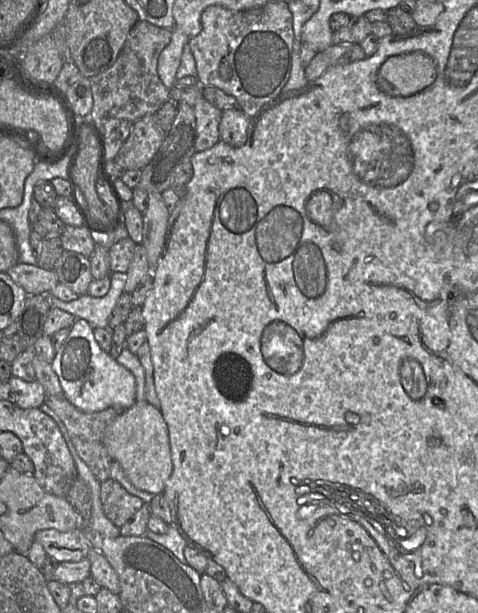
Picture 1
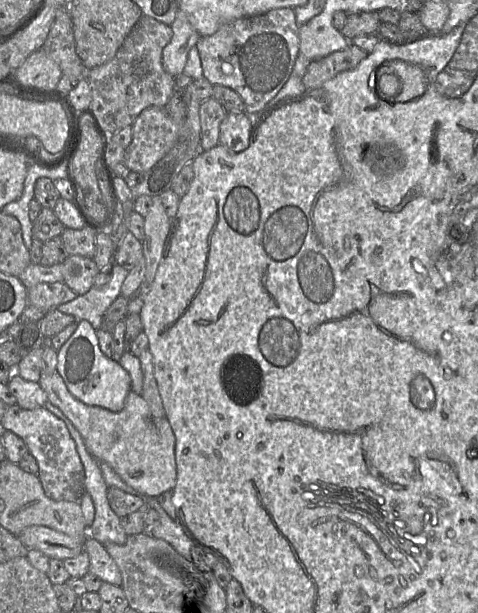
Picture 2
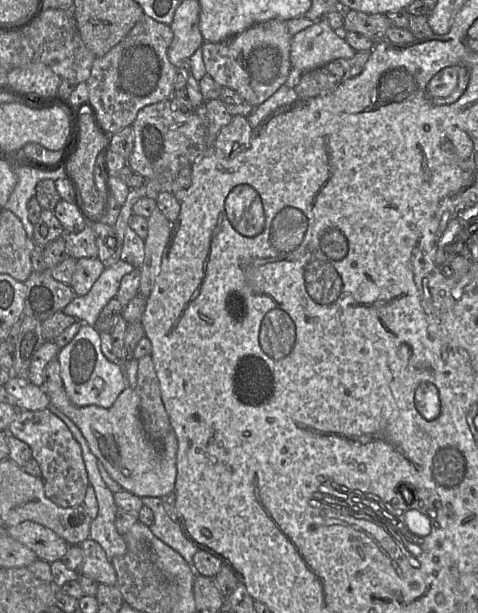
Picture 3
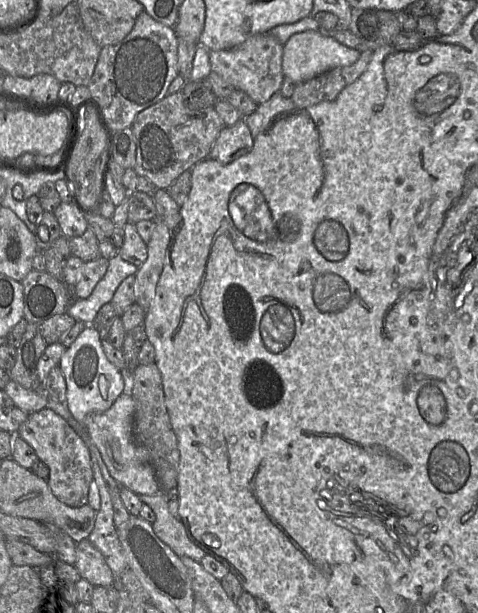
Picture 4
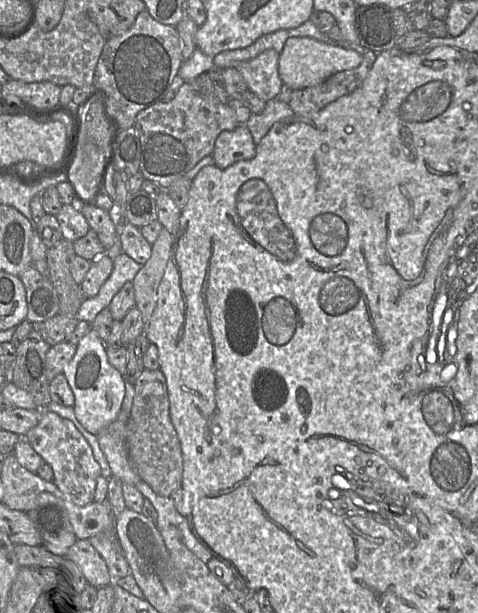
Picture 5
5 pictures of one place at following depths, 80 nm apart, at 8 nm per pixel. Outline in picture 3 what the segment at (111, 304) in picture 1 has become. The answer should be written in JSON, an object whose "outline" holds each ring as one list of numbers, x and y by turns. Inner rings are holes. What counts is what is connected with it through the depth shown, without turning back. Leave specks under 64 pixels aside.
{"outline":[[121,259,115,264,106,267,86,295,75,296,61,311,66,315,74,317,82,324,94,326,101,310,111,299,116,298,122,278,131,273,133,269,134,267,132,265,122,261]]}

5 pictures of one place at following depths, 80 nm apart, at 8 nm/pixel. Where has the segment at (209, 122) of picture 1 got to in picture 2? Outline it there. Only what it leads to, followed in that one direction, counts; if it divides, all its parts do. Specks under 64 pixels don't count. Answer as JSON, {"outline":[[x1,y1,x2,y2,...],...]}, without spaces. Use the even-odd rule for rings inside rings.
{"outline":[[214,98,200,104,201,150,208,151,219,144,220,124,227,115,224,107]]}

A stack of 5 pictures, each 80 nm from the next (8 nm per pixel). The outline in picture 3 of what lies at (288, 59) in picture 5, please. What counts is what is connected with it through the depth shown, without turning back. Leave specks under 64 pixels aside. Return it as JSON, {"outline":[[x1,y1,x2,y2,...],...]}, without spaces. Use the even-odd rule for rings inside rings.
{"outline":[[322,18,292,37,290,60,294,69,304,73,335,59,351,58,355,53,342,32,332,29]]}

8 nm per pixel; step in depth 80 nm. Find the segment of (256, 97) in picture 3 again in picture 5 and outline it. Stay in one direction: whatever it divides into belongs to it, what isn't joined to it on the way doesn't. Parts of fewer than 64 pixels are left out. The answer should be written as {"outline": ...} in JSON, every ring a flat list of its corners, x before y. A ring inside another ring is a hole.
{"outline":[[269,49,233,68,241,74,248,90,261,100,269,101,278,96,283,85,279,75,279,57,280,53]]}

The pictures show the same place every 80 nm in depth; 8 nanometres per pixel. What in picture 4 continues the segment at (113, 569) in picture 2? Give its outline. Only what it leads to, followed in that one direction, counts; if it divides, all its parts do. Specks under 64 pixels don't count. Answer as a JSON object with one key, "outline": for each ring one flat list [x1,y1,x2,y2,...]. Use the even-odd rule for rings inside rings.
{"outline":[[88,539,77,543,75,567,80,576,95,587,115,585,116,576,102,553]]}

